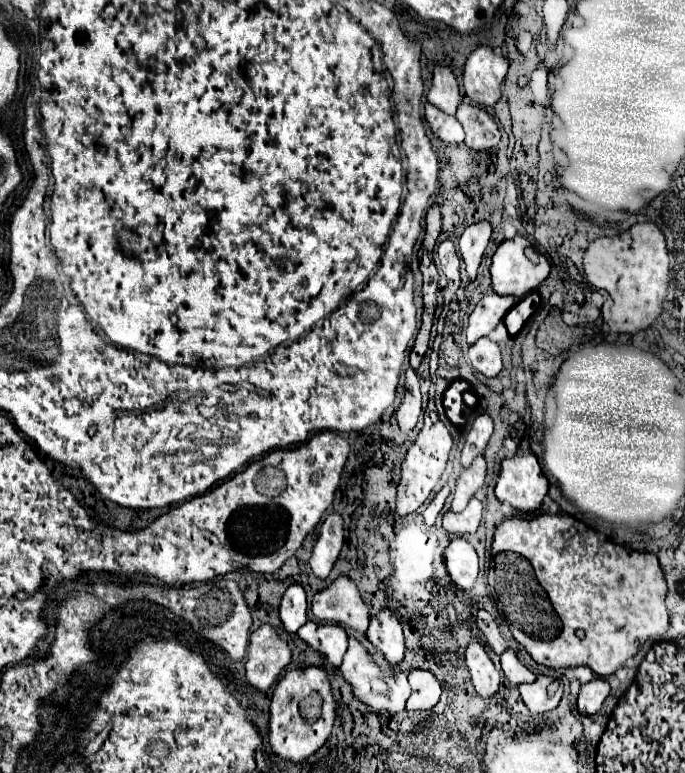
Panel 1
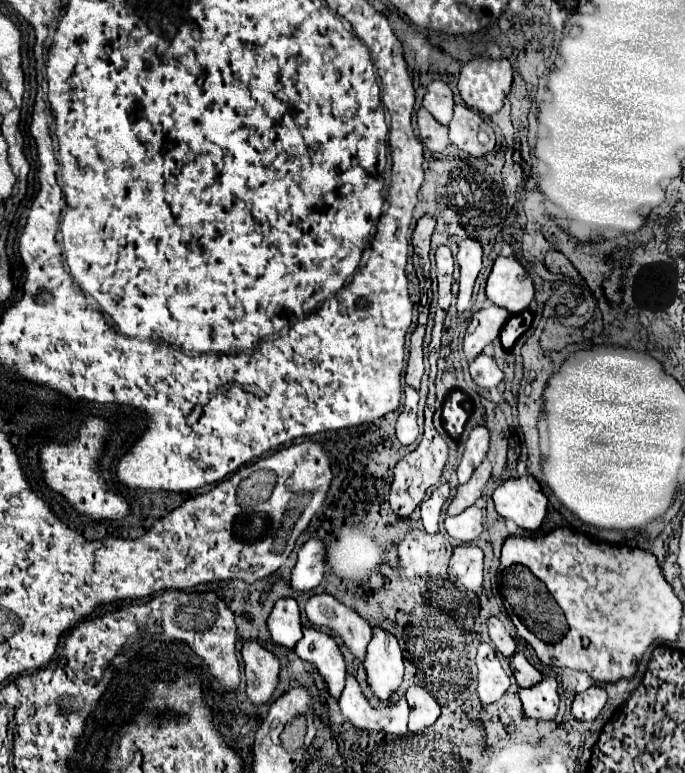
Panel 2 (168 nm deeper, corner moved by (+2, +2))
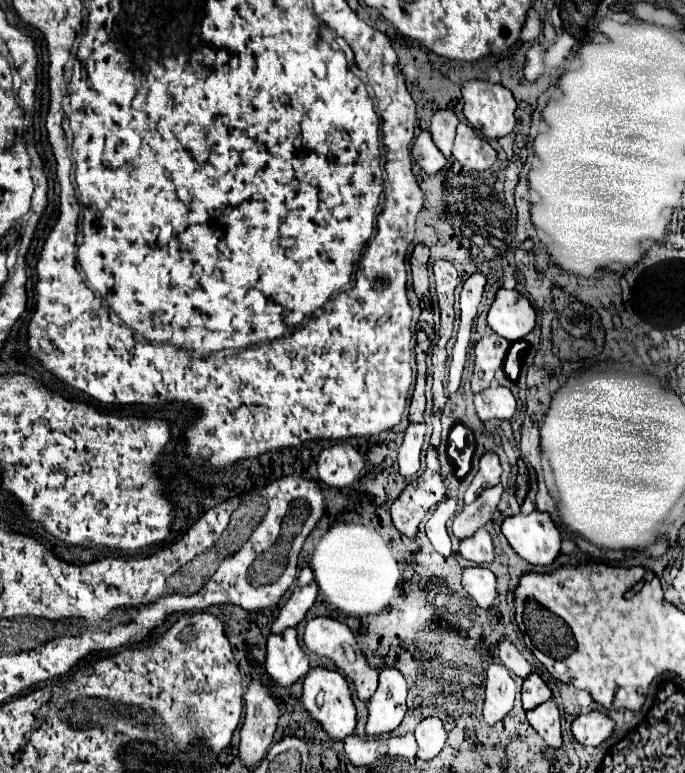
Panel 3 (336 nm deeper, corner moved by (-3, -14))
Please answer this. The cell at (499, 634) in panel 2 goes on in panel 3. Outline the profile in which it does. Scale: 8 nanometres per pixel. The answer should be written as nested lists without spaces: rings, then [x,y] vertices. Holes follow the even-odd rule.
[[[503,640],[499,644],[499,656],[501,656],[501,662],[507,670],[515,672],[519,678],[525,678],[531,674],[531,664],[521,656],[521,652],[509,642],[509,640]]]

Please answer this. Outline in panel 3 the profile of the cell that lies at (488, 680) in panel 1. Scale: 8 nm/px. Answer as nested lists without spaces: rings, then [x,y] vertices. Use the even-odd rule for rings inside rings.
[[[491,664],[487,668],[485,682],[485,700],[483,700],[483,718],[487,724],[495,724],[513,708],[517,686],[509,670],[501,664]]]

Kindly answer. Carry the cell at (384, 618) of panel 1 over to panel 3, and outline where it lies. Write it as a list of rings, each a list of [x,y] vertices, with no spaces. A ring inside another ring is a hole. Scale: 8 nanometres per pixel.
[[[381,666],[379,670],[379,688],[369,698],[369,720],[367,736],[379,736],[393,732],[405,716],[405,698],[407,682],[397,668]]]

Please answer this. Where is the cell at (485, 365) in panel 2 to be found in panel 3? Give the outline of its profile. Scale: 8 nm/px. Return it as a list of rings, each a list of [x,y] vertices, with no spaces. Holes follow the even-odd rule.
[[[489,386],[485,392],[475,394],[475,408],[477,408],[477,414],[483,422],[487,422],[491,418],[511,418],[515,412],[515,396],[505,386]]]

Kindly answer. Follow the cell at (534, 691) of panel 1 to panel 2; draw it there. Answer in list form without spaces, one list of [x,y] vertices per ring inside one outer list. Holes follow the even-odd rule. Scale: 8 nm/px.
[[[544,678],[534,688],[520,690],[520,700],[524,706],[524,714],[530,718],[540,720],[554,720],[558,712],[558,692],[556,692],[556,680]]]

